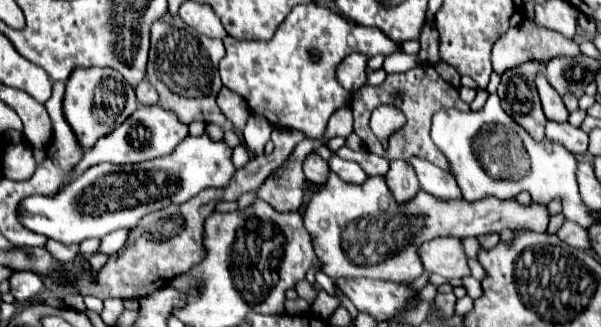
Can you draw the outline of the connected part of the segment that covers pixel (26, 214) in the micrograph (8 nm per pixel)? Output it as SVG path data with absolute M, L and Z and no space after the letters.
M202 134L198 138L188 136L186 140L180 142L180 146L164 158L156 158L150 162L140 162L140 164L126 164L126 166L116 166L116 164L96 164L88 168L82 176L72 180L68 186L64 186L56 196L44 198L44 196L30 196L20 202L18 216L20 222L48 238L60 240L64 244L76 244L86 238L104 238L112 230L118 228L134 228L146 214L154 210L162 210L172 204L182 204L196 196L204 188L222 188L228 184L230 176L234 174L234 164L232 164L232 148L228 148L222 140L212 142L208 134Z

